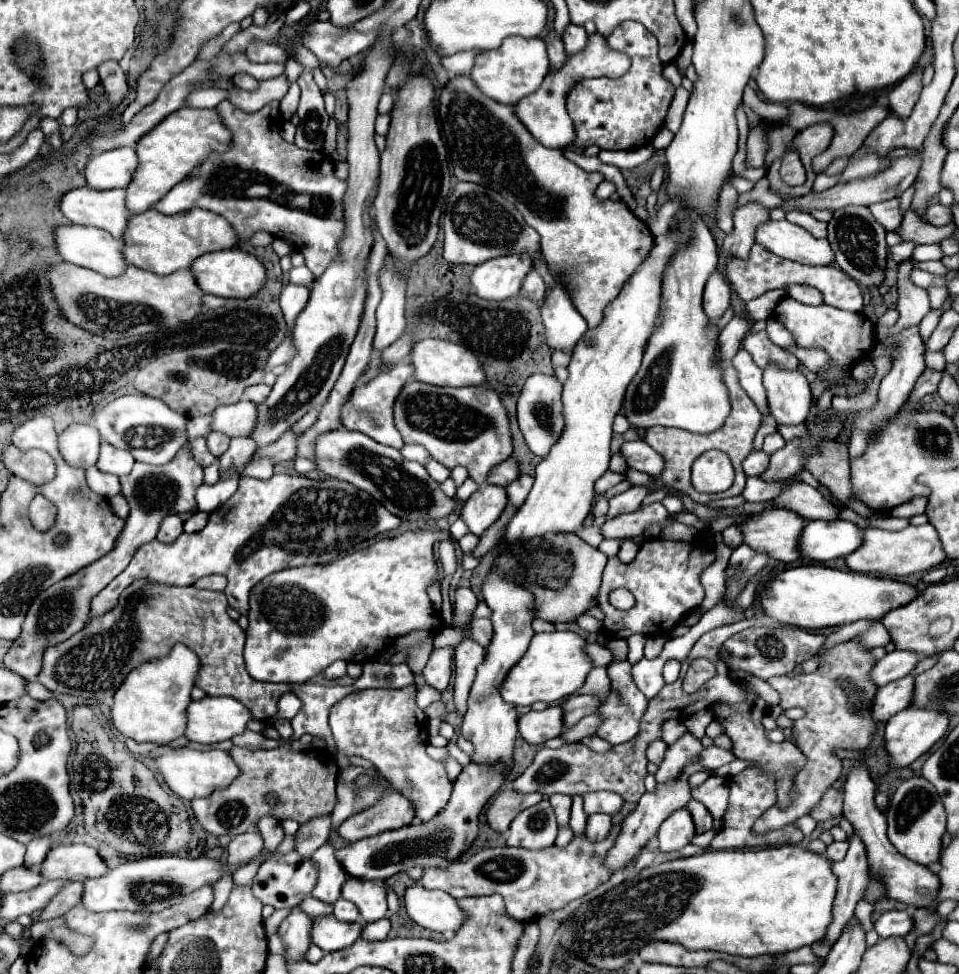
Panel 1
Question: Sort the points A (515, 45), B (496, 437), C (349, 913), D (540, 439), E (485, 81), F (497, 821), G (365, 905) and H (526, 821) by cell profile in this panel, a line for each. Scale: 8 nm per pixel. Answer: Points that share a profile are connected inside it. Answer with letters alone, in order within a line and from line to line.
A E
B
C
D
F
G
H

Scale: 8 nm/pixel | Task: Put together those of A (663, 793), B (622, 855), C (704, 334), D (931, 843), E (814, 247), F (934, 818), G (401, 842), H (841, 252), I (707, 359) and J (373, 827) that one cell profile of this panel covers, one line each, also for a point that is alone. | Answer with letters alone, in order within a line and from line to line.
A B
C I
D F
E
G
H
J

